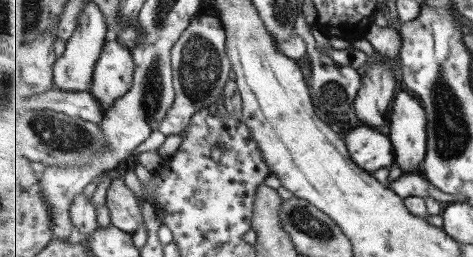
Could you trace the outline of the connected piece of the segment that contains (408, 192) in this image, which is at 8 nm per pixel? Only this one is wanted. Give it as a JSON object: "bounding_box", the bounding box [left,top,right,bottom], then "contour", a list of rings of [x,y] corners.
{"bounding_box":[390,173,456,204],"contour":[[[423,173],[419,174],[402,174],[397,180],[390,184],[392,190],[403,199],[411,196],[419,196],[426,198],[431,196],[438,202],[445,202],[448,204],[456,203],[456,198],[453,195],[440,192],[437,186],[425,178]]]}

